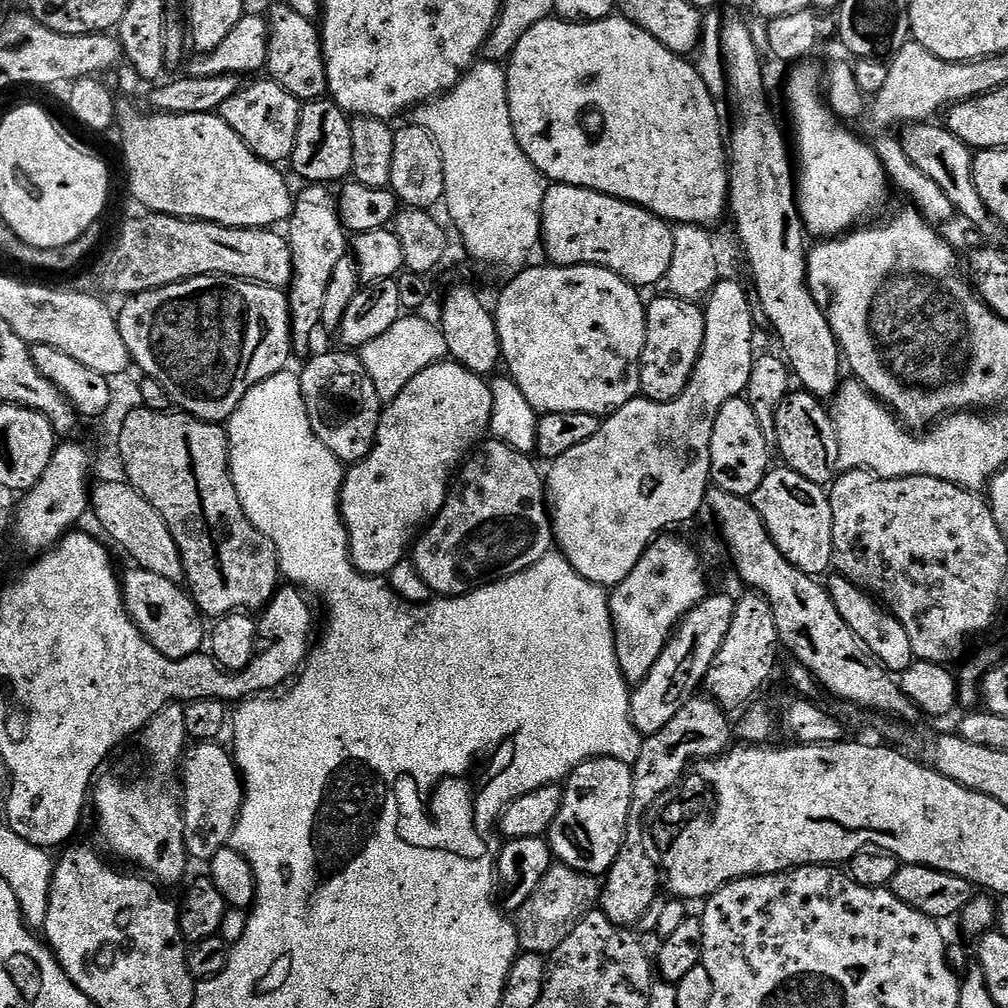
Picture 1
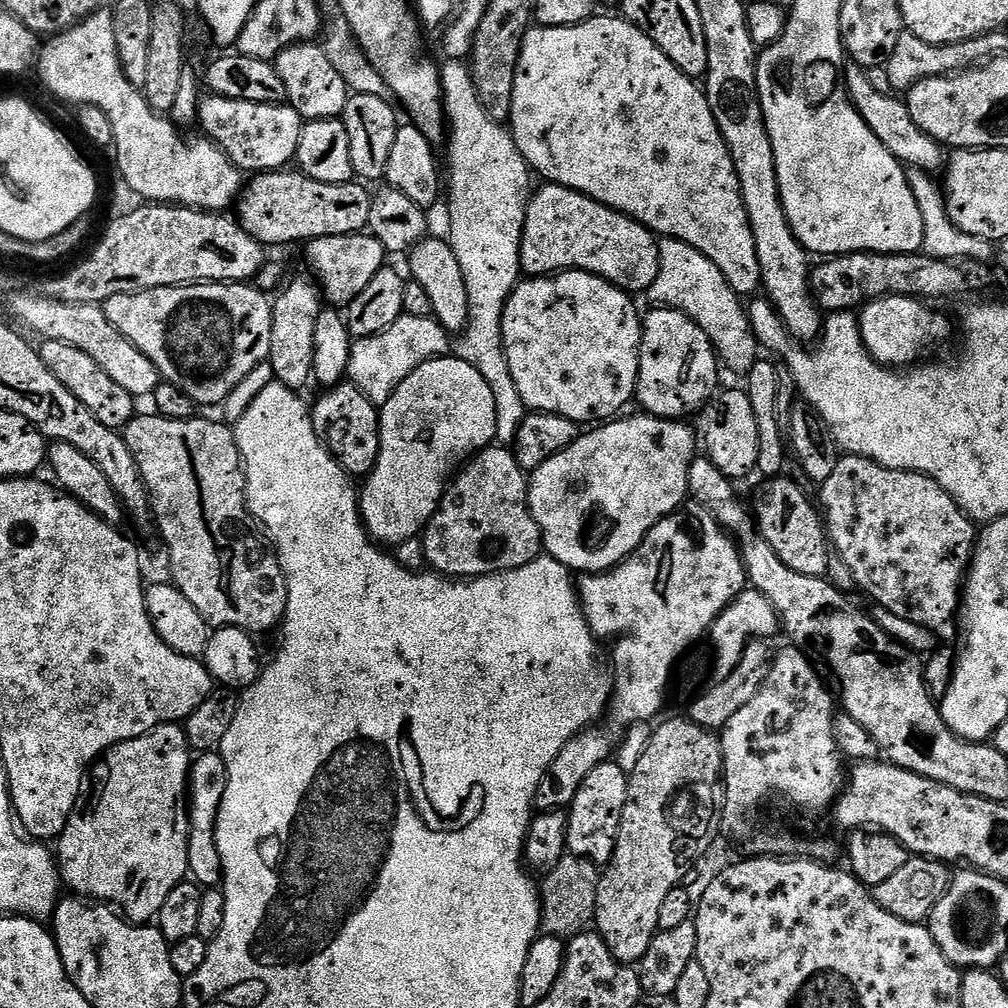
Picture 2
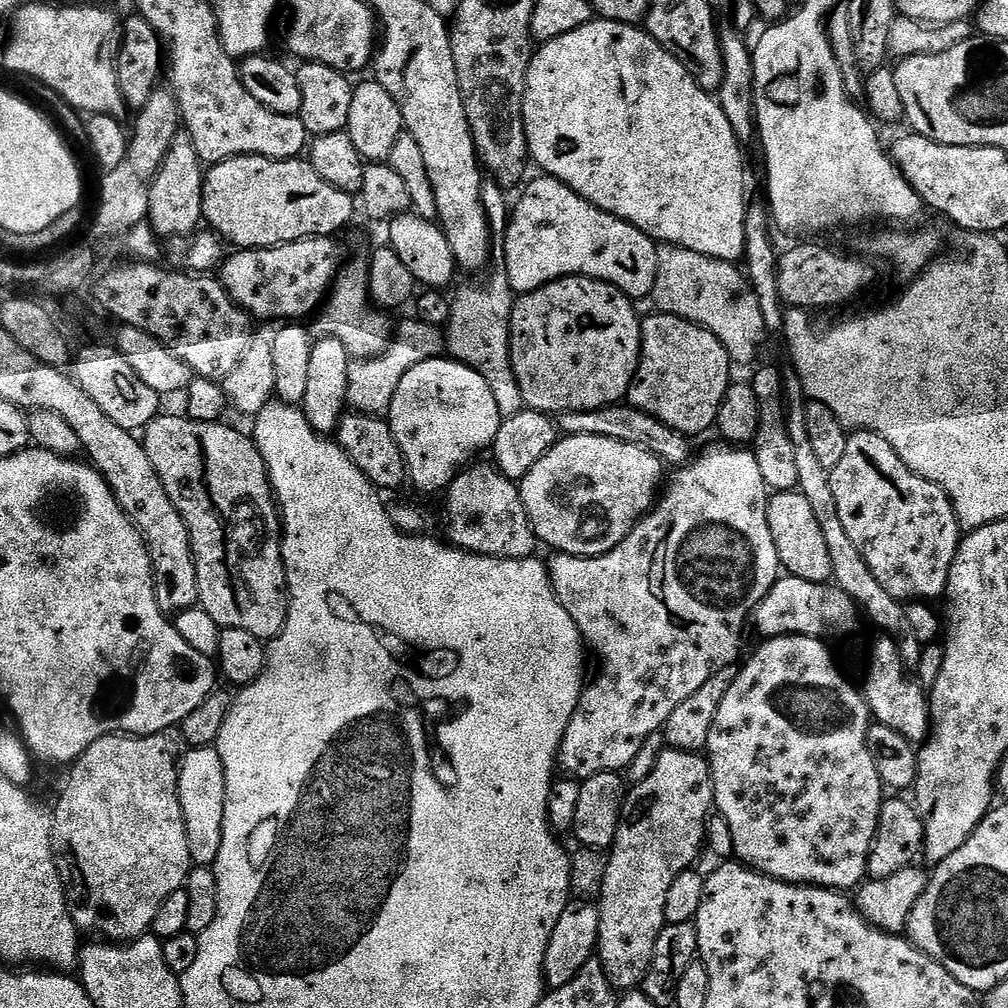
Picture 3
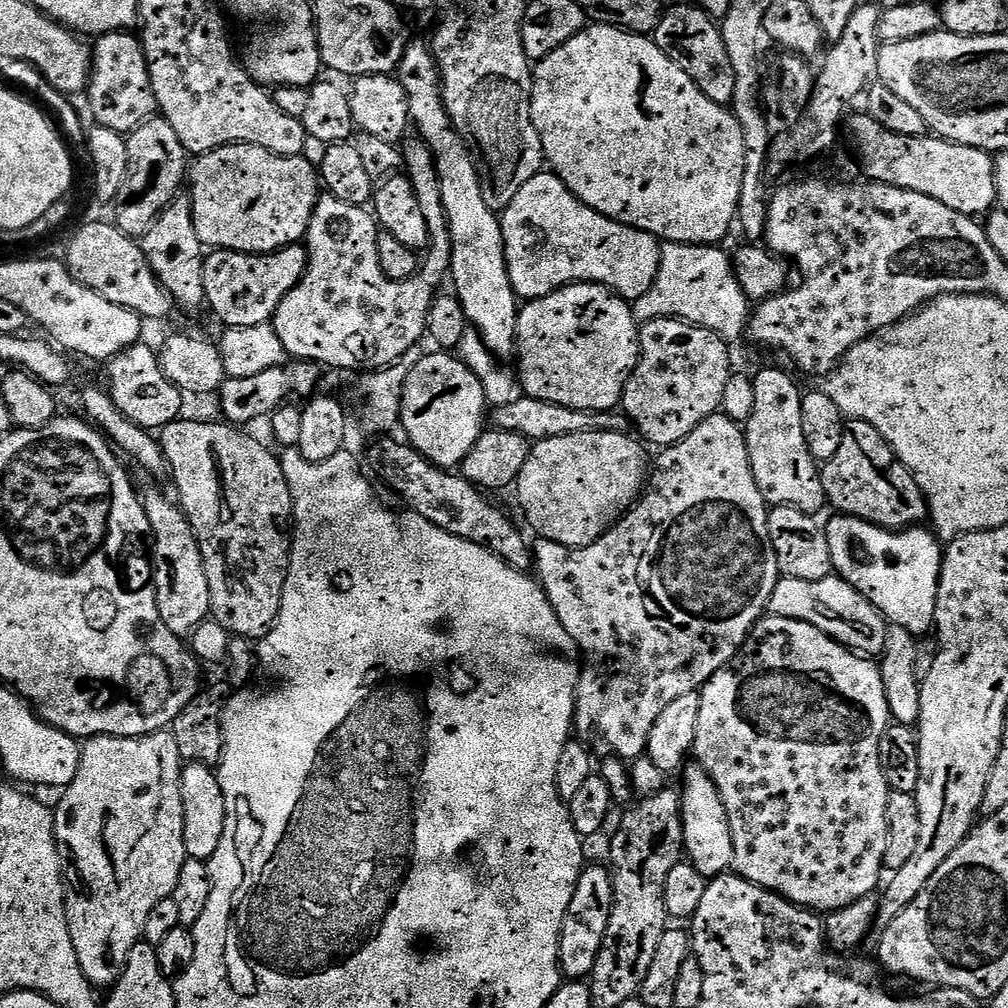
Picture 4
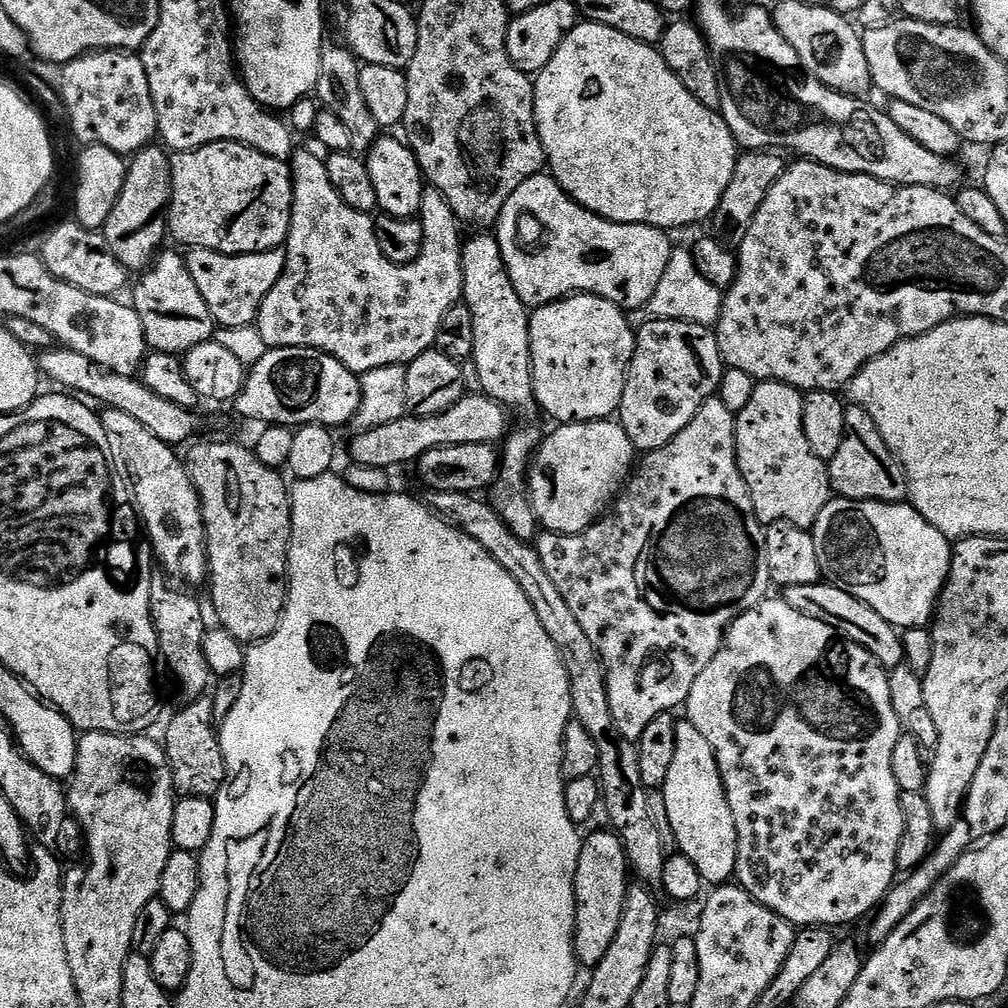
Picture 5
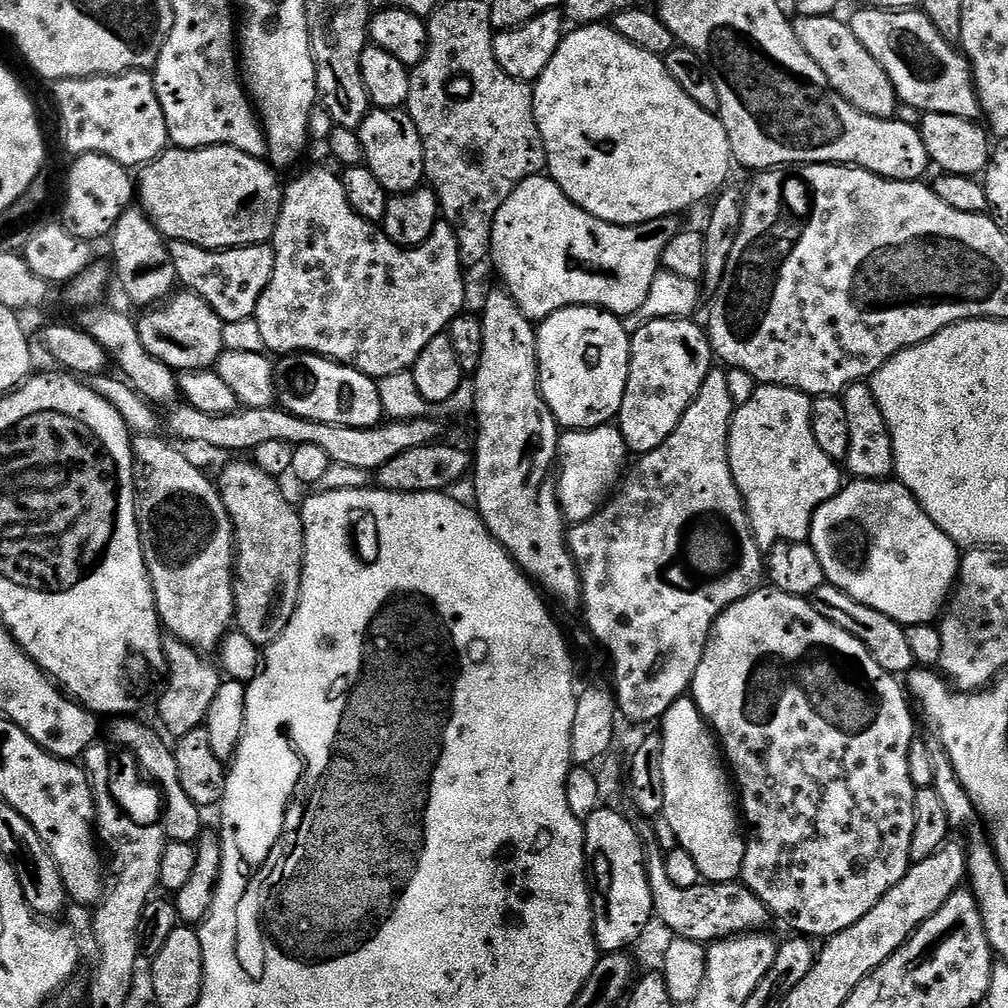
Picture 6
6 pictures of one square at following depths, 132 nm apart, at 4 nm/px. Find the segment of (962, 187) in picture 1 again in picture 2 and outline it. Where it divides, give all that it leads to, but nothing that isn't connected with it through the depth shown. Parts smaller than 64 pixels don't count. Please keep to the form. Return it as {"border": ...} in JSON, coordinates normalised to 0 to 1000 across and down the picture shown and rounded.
{"border":[[[842,63],[838,66],[837,80],[841,96],[851,113],[889,159],[897,165],[913,167],[922,173],[934,170],[938,159],[938,148],[927,137],[923,137],[923,133],[919,133],[919,129],[915,129],[915,125],[907,121],[907,117],[903,117],[903,109],[896,98],[889,99],[890,97],[883,97],[879,93],[871,93],[867,85],[863,85],[860,70],[851,63]]]}

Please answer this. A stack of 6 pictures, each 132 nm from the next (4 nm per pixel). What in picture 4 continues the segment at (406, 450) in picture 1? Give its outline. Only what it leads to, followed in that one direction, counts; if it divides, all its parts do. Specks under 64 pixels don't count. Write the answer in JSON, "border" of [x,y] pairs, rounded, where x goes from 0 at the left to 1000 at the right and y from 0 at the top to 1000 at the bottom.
{"border":[[[433,347],[430,348],[430,350],[430,353],[425,353],[425,351],[418,352],[417,358],[413,360],[411,367],[407,367],[407,371],[403,375],[401,390],[399,391],[399,403],[397,404],[396,424],[398,426],[401,425],[402,431],[405,432],[402,433],[404,439],[415,445],[428,460],[441,466],[452,466],[459,461],[462,450],[466,450],[466,446],[470,446],[470,438],[474,438],[477,429],[481,428],[482,425],[482,409],[480,413],[482,402],[480,399],[480,392],[478,391],[478,379],[474,379],[474,375],[470,375],[470,371],[466,371],[464,364],[462,364],[462,362],[460,362],[451,352],[445,351],[440,347]]]}

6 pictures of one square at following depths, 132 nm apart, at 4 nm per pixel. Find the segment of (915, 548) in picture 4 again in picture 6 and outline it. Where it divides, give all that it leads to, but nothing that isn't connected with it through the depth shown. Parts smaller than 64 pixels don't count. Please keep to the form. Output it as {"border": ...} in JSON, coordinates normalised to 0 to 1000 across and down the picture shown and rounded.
{"border":[[[878,474],[876,476],[846,475],[841,479],[834,483],[833,488],[827,494],[823,494],[818,498],[806,515],[804,539],[808,550],[812,550],[812,558],[815,558],[818,576],[827,580],[831,585],[843,589],[843,593],[855,597],[855,601],[863,601],[863,605],[871,605],[876,611],[887,613],[887,617],[892,619],[900,621],[903,619],[926,618],[936,608],[946,586],[948,572],[952,570],[953,545],[939,530],[935,526],[931,526],[931,522],[927,522],[927,518],[919,510],[919,506],[915,506],[915,502],[909,497],[908,490],[898,480],[893,479],[892,476],[888,474]]]}

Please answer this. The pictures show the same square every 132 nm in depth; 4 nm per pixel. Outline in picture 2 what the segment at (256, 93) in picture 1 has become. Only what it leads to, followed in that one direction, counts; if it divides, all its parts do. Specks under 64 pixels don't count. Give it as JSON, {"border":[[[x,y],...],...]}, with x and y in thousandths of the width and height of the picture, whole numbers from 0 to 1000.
{"border":[[[209,93],[203,94],[198,99],[196,123],[197,126],[202,126],[201,134],[216,144],[226,154],[226,158],[242,173],[257,173],[285,168],[293,160],[296,149],[296,133],[302,122],[303,120],[298,118],[296,109],[292,109],[285,101],[281,103],[253,103],[252,101],[229,99]]]}

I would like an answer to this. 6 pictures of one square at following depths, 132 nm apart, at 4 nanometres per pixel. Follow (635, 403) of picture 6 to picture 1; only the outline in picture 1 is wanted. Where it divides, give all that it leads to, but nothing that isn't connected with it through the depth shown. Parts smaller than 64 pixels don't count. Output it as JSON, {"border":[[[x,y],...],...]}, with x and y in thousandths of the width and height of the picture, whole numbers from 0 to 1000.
{"border":[[[655,292],[652,298],[643,298],[641,302],[641,339],[635,356],[635,389],[645,397],[668,397],[677,391],[685,379],[688,363],[694,354],[698,338],[698,307],[686,298],[675,298],[671,294]]]}

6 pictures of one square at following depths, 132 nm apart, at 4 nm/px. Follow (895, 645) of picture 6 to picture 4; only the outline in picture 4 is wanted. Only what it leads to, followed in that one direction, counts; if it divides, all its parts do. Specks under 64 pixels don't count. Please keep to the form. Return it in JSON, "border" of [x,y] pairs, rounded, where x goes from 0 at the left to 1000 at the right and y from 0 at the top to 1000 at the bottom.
{"border":[[[826,569],[812,577],[796,577],[796,573],[775,571],[764,589],[761,606],[767,611],[788,613],[806,619],[838,643],[862,653],[874,650],[879,641],[882,618],[875,608],[857,592],[856,586]]]}

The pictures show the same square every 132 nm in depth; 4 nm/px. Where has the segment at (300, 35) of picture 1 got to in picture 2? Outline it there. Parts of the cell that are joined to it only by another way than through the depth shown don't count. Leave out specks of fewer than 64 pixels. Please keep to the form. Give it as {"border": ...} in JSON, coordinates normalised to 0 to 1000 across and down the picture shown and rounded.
{"border":[[[316,43],[289,44],[274,55],[272,63],[284,84],[285,102],[289,103],[292,109],[296,109],[299,119],[305,121],[340,116],[347,88],[339,73],[331,69],[331,62],[327,62],[320,54]]]}

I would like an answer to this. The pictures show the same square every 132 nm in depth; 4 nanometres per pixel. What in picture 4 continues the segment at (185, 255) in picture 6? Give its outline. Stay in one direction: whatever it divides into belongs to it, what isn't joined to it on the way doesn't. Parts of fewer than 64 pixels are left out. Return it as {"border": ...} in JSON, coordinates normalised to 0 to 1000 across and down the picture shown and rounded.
{"border":[[[287,244],[265,252],[210,248],[202,255],[202,297],[205,305],[210,305],[211,312],[219,317],[219,322],[231,325],[265,321],[276,308],[280,296],[284,296],[284,292],[288,292],[288,288],[296,284],[305,267],[306,251],[298,244]]]}

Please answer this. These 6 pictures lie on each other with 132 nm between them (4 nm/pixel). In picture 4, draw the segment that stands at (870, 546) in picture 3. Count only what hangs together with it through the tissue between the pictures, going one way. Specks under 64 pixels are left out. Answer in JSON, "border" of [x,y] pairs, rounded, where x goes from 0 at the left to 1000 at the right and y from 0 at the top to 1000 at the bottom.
{"border":[[[841,417],[838,420],[831,450],[816,461],[813,477],[818,497],[826,500],[830,509],[850,512],[873,524],[896,526],[912,521],[916,517],[913,515],[921,512],[921,499],[911,478],[907,478],[903,466],[889,454],[879,435],[863,419]]]}

